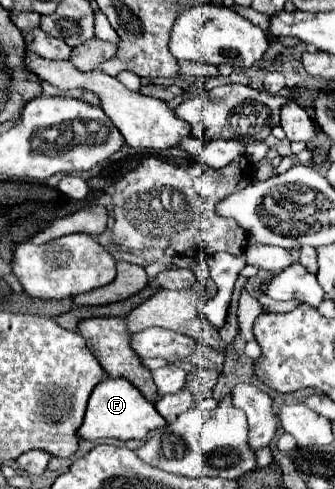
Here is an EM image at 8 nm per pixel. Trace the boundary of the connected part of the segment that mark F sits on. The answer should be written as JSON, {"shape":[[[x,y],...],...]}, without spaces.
{"shape":[[[106,378],[90,394],[88,408],[84,422],[78,430],[78,436],[84,440],[98,440],[98,438],[116,438],[116,440],[130,440],[130,438],[146,438],[152,430],[160,430],[166,426],[166,420],[156,412],[154,404],[146,400],[138,388],[130,382]]]}

